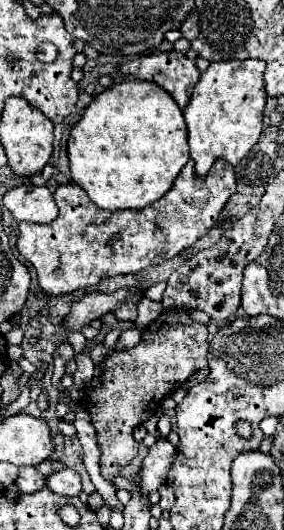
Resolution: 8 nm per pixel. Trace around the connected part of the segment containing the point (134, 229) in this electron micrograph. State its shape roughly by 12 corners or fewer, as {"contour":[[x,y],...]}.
{"contour":[[193,161],[159,201],[103,211],[75,183],[59,217],[19,223],[45,293],[175,257],[215,225],[235,187]]}

